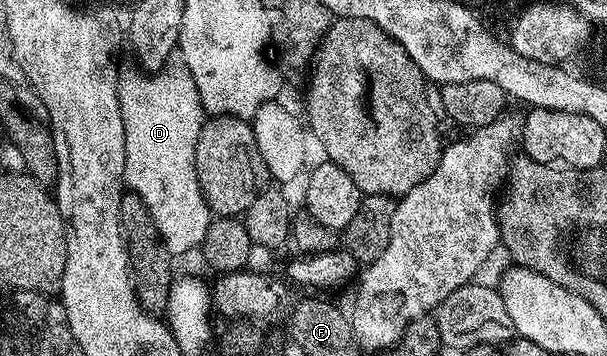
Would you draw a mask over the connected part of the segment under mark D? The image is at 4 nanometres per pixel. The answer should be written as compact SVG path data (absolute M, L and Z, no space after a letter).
M164 68L148 76L136 74L129 70L117 80L117 96L123 118L123 136L125 137L125 176L124 185L147 204L147 212L169 249L170 255L185 254L188 250L196 251L207 235L211 221L209 205L201 195L198 180L195 176L195 144L199 132L207 117L203 104L199 100L199 88L188 70Z

